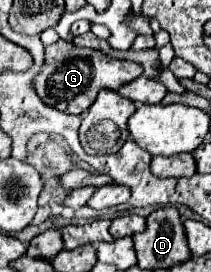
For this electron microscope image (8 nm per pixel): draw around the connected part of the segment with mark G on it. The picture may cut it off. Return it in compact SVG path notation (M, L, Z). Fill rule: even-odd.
M57 40L51 46L45 46L45 64L41 72L35 76L35 90L43 98L43 102L67 112L81 114L85 112L97 98L97 92L103 88L119 90L123 84L139 78L143 74L143 66L133 60L117 60L105 56L93 48L79 48L67 40Z

